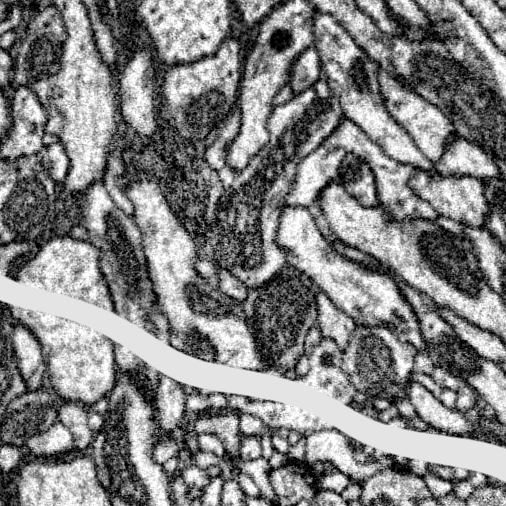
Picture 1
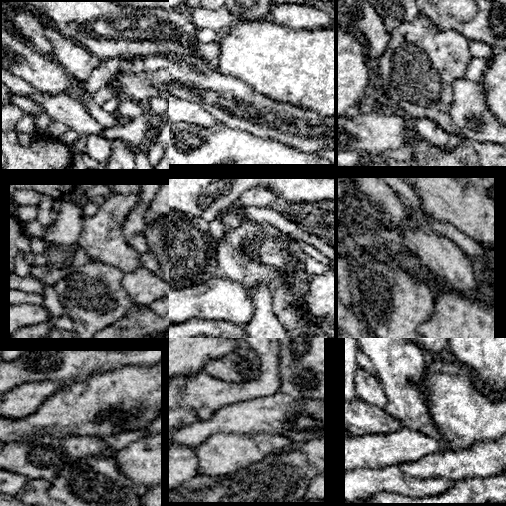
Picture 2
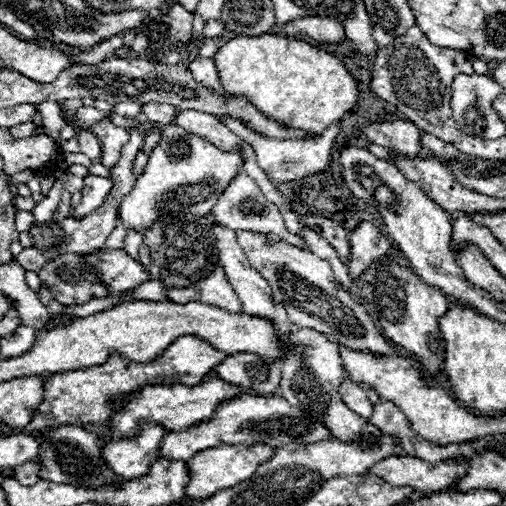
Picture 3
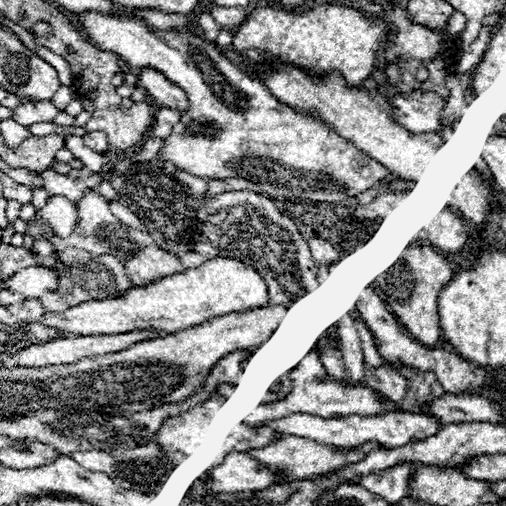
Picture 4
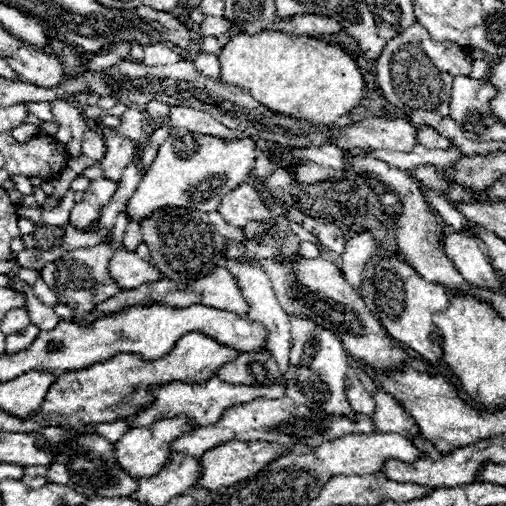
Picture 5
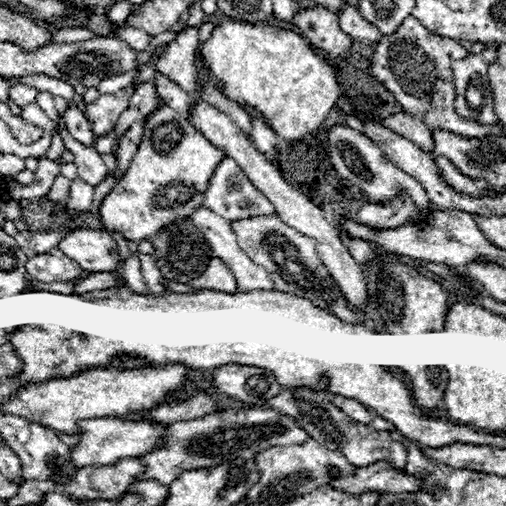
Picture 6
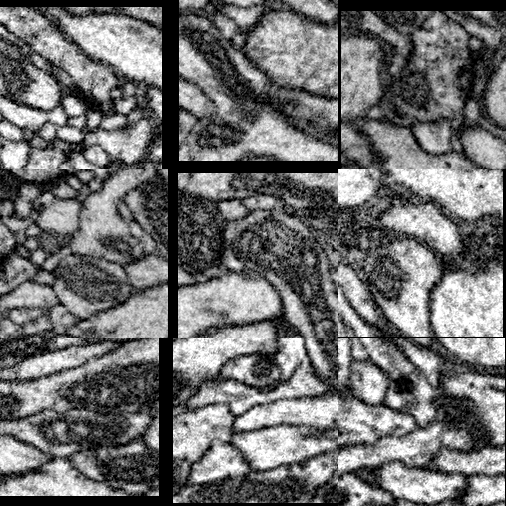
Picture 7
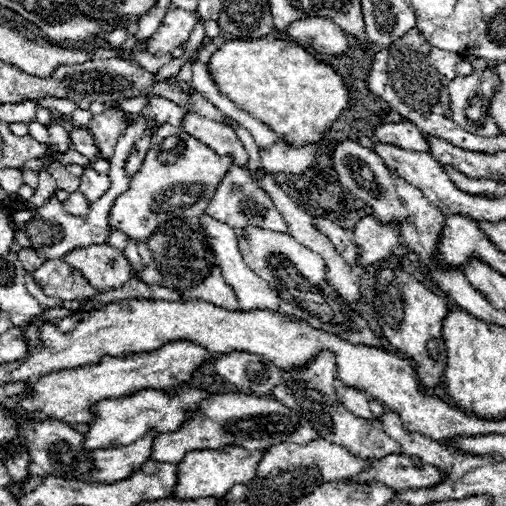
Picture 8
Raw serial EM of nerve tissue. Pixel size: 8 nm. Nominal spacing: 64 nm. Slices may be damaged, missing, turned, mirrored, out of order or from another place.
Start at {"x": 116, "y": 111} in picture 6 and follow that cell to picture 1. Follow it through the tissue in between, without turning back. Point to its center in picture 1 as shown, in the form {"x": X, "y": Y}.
{"x": 250, "y": 424}

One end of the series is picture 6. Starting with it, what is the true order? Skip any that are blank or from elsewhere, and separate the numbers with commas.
6, 8, 3, 5, 2, 1, 7, 4

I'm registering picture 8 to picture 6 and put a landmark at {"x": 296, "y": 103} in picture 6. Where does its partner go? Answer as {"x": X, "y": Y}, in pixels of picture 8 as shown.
{"x": 296, "y": 115}

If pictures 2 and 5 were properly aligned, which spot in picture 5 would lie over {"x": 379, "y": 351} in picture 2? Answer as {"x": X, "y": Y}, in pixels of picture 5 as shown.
{"x": 372, "y": 355}

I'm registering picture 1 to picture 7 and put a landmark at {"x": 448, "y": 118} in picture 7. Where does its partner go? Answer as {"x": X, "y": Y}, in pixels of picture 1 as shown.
{"x": 30, "y": 163}

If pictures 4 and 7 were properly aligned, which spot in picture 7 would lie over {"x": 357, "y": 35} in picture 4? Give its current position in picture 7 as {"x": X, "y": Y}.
{"x": 373, "y": 57}

